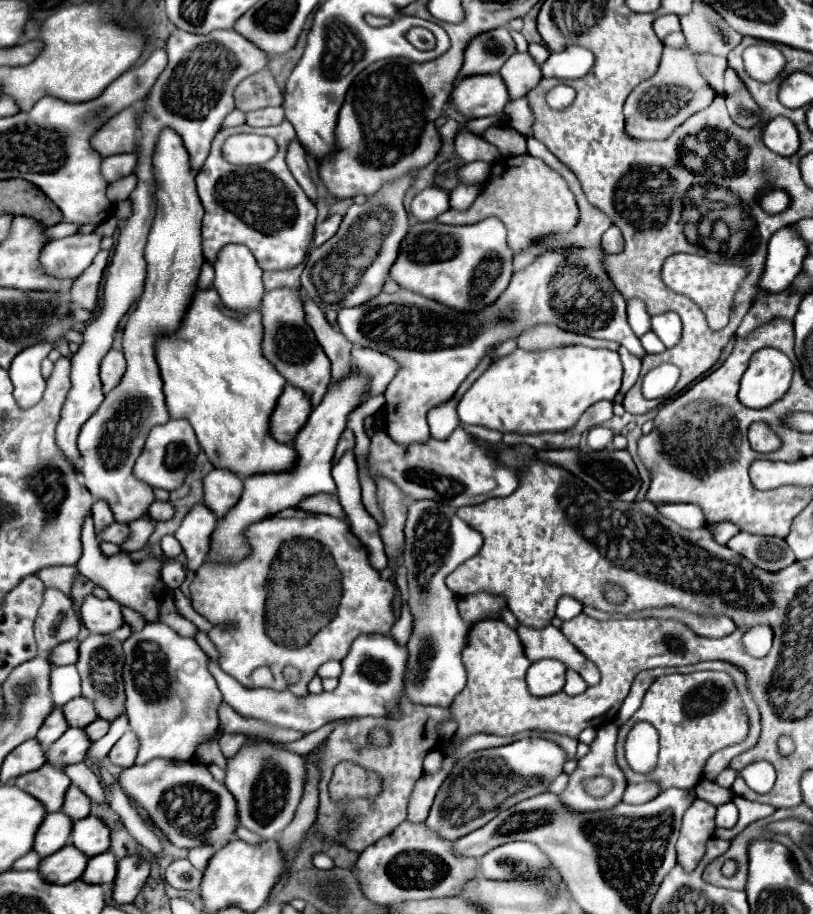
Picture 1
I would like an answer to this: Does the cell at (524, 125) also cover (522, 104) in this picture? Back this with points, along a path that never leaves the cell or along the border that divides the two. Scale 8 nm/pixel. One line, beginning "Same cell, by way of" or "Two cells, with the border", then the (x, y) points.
Same cell, by way of (522, 115)

